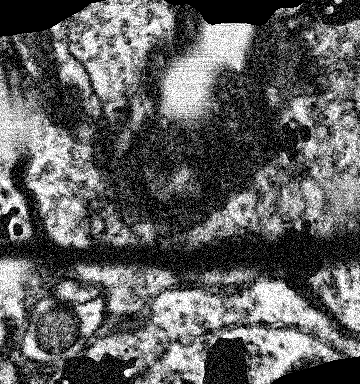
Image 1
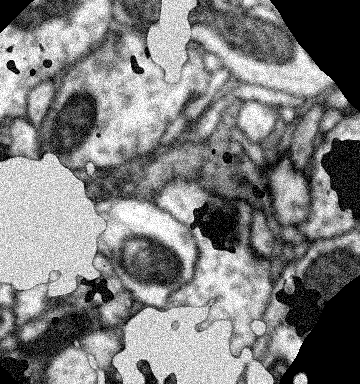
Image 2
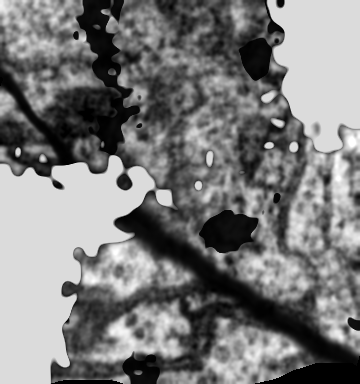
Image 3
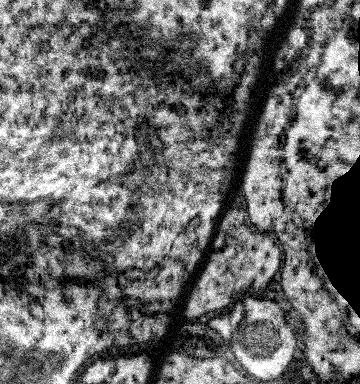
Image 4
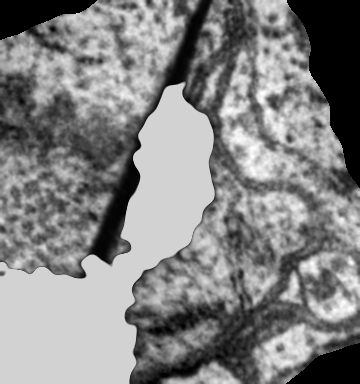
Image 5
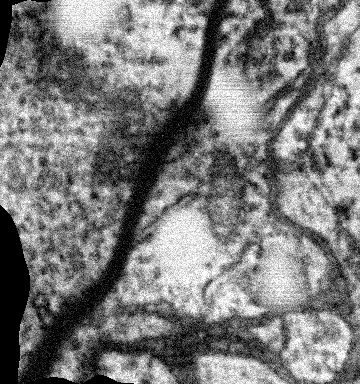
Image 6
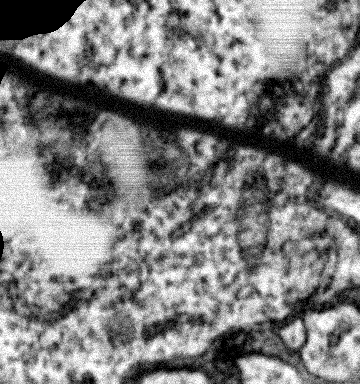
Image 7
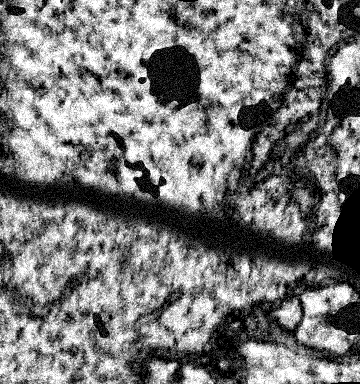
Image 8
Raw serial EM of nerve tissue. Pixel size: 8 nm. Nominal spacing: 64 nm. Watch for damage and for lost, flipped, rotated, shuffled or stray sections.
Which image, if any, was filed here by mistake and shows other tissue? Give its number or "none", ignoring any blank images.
2

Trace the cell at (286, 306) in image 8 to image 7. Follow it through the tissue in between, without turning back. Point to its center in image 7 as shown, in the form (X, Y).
(294, 335)

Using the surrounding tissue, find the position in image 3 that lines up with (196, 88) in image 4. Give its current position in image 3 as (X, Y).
(210, 72)

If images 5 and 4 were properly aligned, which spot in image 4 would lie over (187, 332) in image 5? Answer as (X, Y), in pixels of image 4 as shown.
(151, 328)

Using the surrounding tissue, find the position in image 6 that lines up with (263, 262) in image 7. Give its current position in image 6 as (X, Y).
(231, 260)

